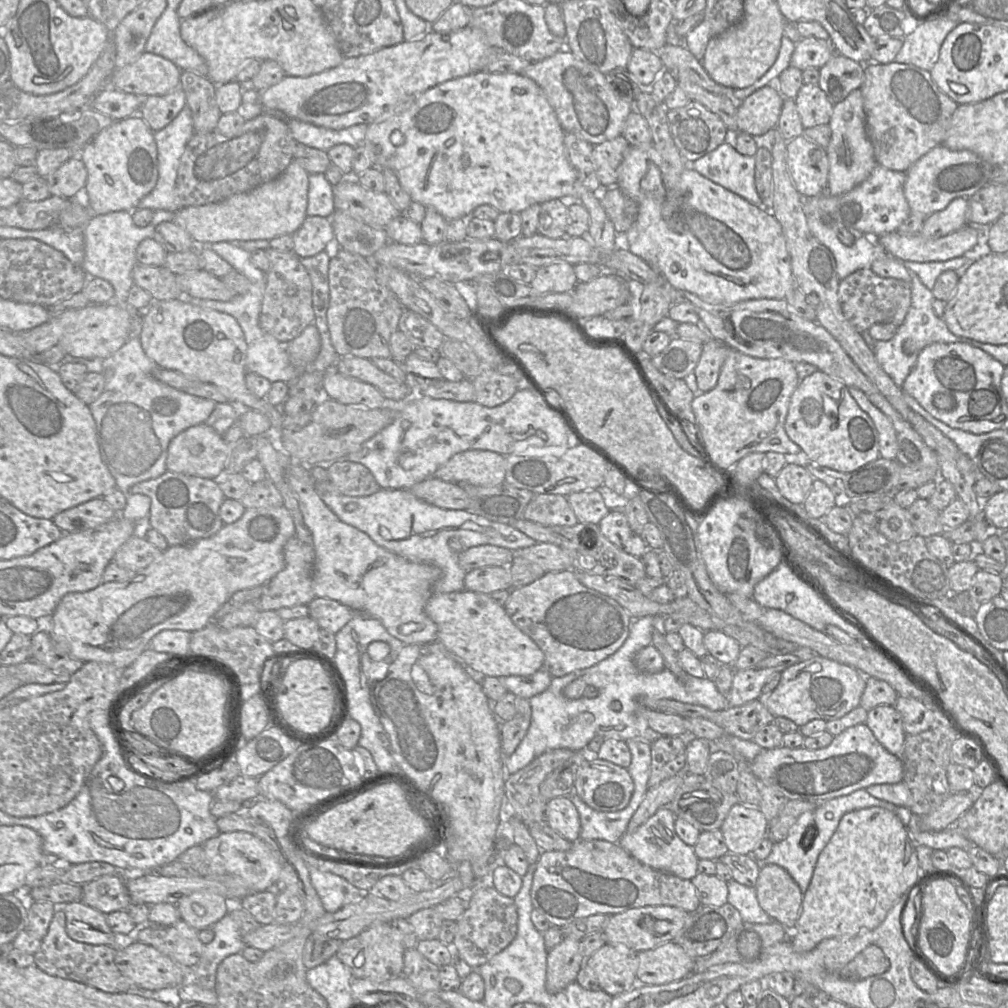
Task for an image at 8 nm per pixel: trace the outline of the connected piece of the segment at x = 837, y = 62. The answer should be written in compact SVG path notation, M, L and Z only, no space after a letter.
M834 53L820 68L819 87L835 105L843 101L853 90L861 88L865 65Z

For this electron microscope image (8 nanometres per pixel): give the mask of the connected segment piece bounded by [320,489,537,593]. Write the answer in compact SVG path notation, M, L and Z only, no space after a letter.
M380 489L366 497L321 493L320 497L340 521L364 532L378 546L409 561L438 567L441 576L434 585L433 593L464 590L467 572L459 566L459 553L448 546L452 537L460 540L463 550L479 545L495 545L514 551L537 543L509 524L488 520L468 510L447 510L430 505L415 497L409 490Z

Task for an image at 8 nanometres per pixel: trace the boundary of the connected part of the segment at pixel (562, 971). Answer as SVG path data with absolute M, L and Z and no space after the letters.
M563 938L547 956L545 988L550 994L563 990L576 980L585 958L579 952L580 941Z

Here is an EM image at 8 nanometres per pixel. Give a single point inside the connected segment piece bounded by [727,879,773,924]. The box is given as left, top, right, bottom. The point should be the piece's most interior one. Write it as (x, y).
(743, 898)

